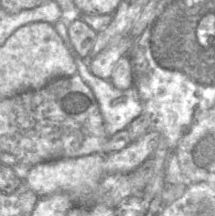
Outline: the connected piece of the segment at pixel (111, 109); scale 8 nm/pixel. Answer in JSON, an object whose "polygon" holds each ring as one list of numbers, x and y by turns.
{"polygon":[[71,45,69,48,77,65,77,74,90,87,101,112,105,133,108,137,124,130,141,113,143,106,133,85,126,90,115,88,109,80,94,76]]}

